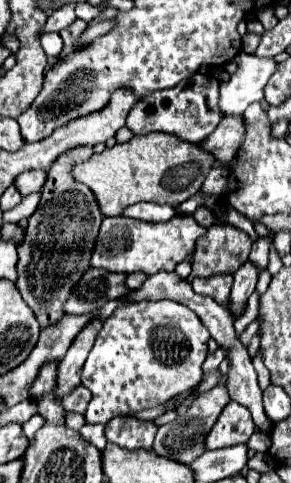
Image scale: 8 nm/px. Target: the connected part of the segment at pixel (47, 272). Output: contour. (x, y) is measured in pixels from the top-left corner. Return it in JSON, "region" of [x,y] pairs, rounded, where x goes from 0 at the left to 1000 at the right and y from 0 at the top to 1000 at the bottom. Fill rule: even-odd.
{"region":[[[278,300],[271,308],[237,308],[216,325],[189,329],[175,358],[148,387],[148,408],[127,437],[100,453],[93,491],[65,511],[58,545],[58,598],[79,611],[86,627],[113,640],[141,681],[203,665],[216,648],[216,627],[230,623],[244,598],[306,557],[306,532],[333,478],[347,470],[354,445],[326,416],[326,404],[278,379],[258,379],[244,350],[265,337],[299,333],[320,321],[320,304]]]}

